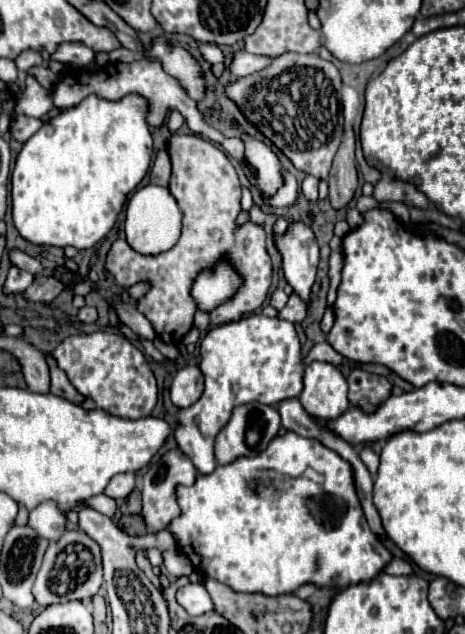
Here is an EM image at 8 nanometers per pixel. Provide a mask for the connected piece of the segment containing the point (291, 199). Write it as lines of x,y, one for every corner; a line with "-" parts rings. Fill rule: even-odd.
283,169
283,185
277,189
275,195
271,197
265,197
265,201
271,205
271,207
289,207
295,203
297,199
297,193
299,193
299,185
295,181
295,177

